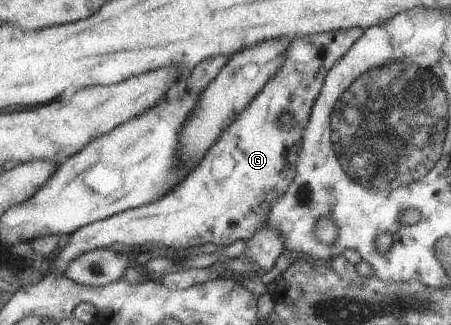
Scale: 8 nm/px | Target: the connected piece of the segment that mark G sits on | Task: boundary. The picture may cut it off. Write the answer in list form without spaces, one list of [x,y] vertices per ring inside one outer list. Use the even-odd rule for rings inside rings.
[[[350,28],[321,34],[295,36],[286,48],[284,59],[276,75],[269,79],[264,87],[250,100],[250,103],[233,119],[233,122],[220,134],[220,137],[209,147],[196,167],[188,172],[169,192],[156,201],[142,204],[134,209],[124,210],[73,231],[68,241],[57,255],[50,255],[44,266],[45,271],[62,274],[64,268],[77,255],[94,248],[107,248],[112,243],[118,245],[144,245],[154,243],[176,250],[198,247],[204,243],[227,246],[233,241],[248,241],[254,232],[265,223],[274,200],[280,197],[293,180],[300,140],[304,128],[308,125],[309,115],[314,100],[320,93],[328,70],[340,59],[341,55],[354,43],[361,34],[361,29]],[[288,112],[296,122],[291,130],[276,125],[278,114]]]

